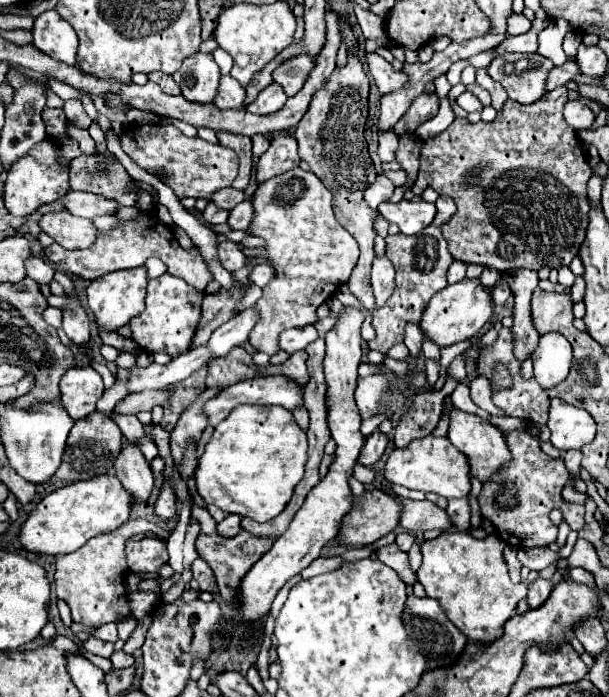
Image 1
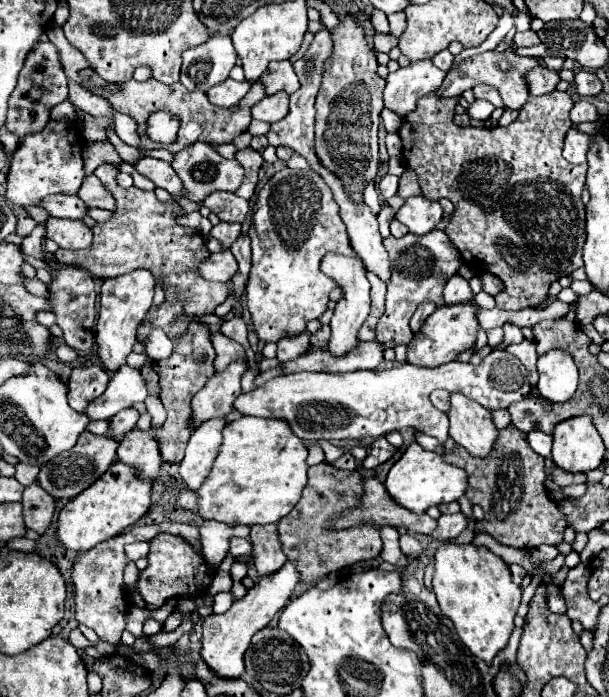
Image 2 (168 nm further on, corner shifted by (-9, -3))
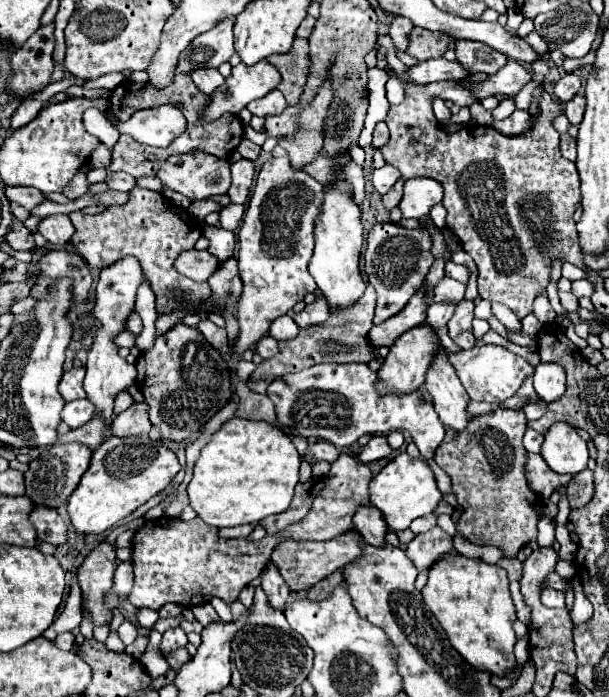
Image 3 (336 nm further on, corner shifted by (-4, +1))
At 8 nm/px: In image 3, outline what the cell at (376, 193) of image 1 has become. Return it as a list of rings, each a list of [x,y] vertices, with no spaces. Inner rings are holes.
[[[383,166],[379,170],[373,170],[371,182],[379,194],[385,194],[399,178],[401,178],[401,174],[399,174],[399,170],[395,170],[395,166]]]

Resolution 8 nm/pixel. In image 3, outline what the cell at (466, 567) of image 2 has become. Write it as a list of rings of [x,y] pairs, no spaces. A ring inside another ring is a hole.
[[[449,552],[443,560],[431,566],[423,598],[441,628],[447,632],[451,646],[469,660],[473,668],[501,676],[515,666],[513,646],[517,636],[513,632],[513,622],[517,616],[509,596],[509,578],[501,566],[487,564],[481,558],[467,558],[459,552]]]

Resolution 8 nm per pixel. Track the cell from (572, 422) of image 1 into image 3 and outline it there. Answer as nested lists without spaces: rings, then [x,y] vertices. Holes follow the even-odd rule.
[[[557,422],[545,434],[541,456],[551,470],[559,474],[577,474],[587,468],[589,450],[587,442],[579,436],[577,428],[567,422]]]

